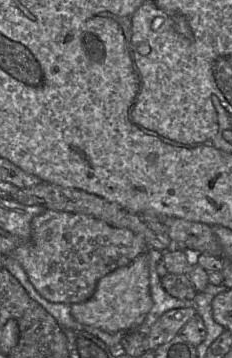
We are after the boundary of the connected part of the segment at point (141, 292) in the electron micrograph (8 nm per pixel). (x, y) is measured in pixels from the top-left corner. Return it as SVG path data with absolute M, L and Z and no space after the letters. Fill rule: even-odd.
M145 250L129 265L120 267L101 278L94 294L86 301L71 304L71 315L80 324L107 332L131 331L140 325L152 307L149 285L149 263Z

